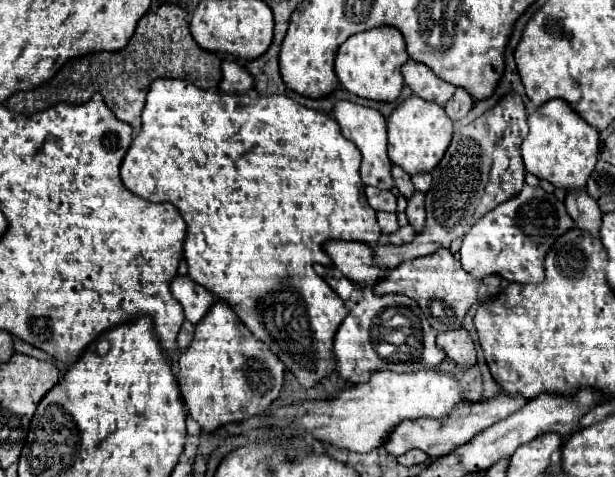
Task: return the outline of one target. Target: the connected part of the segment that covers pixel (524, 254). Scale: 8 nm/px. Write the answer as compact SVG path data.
M524 185L518 195L488 211L462 237L460 263L476 279L498 273L506 281L540 283L544 279L544 255L548 253L556 237L572 227L574 223L560 199L546 193L542 187Z

